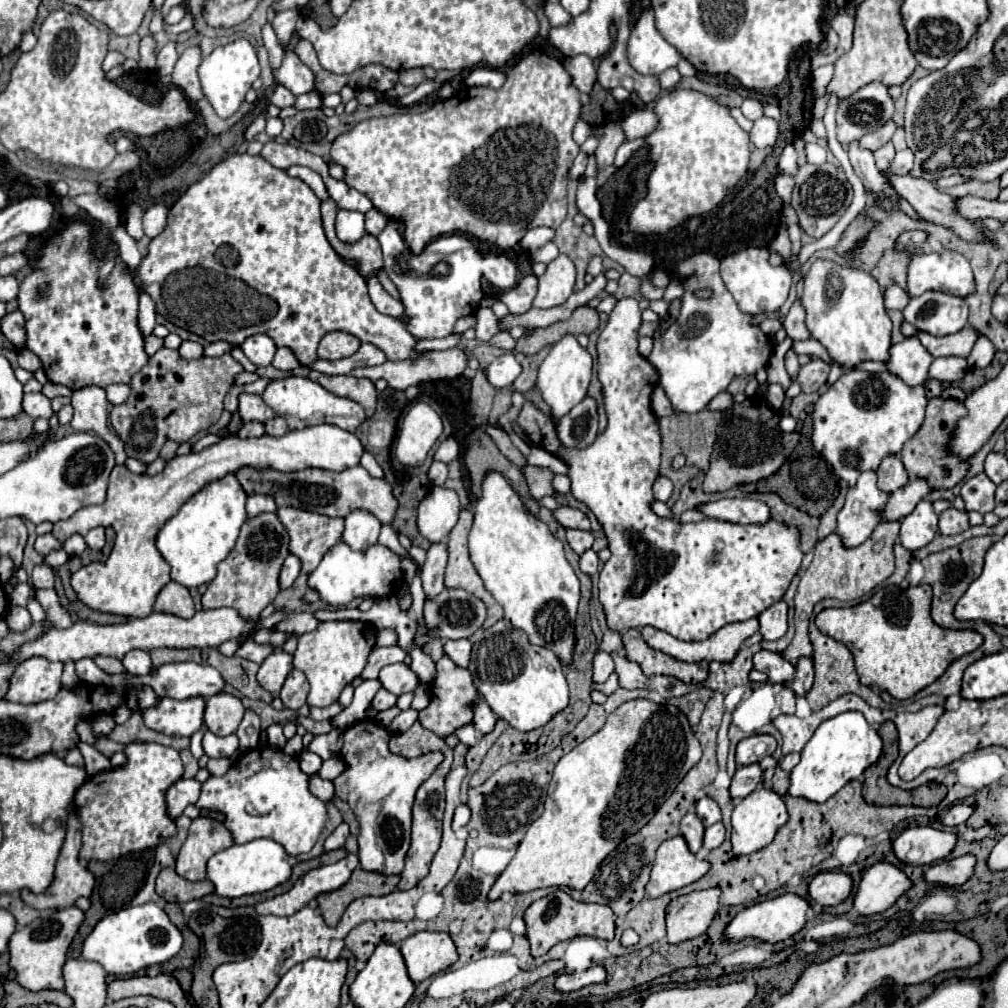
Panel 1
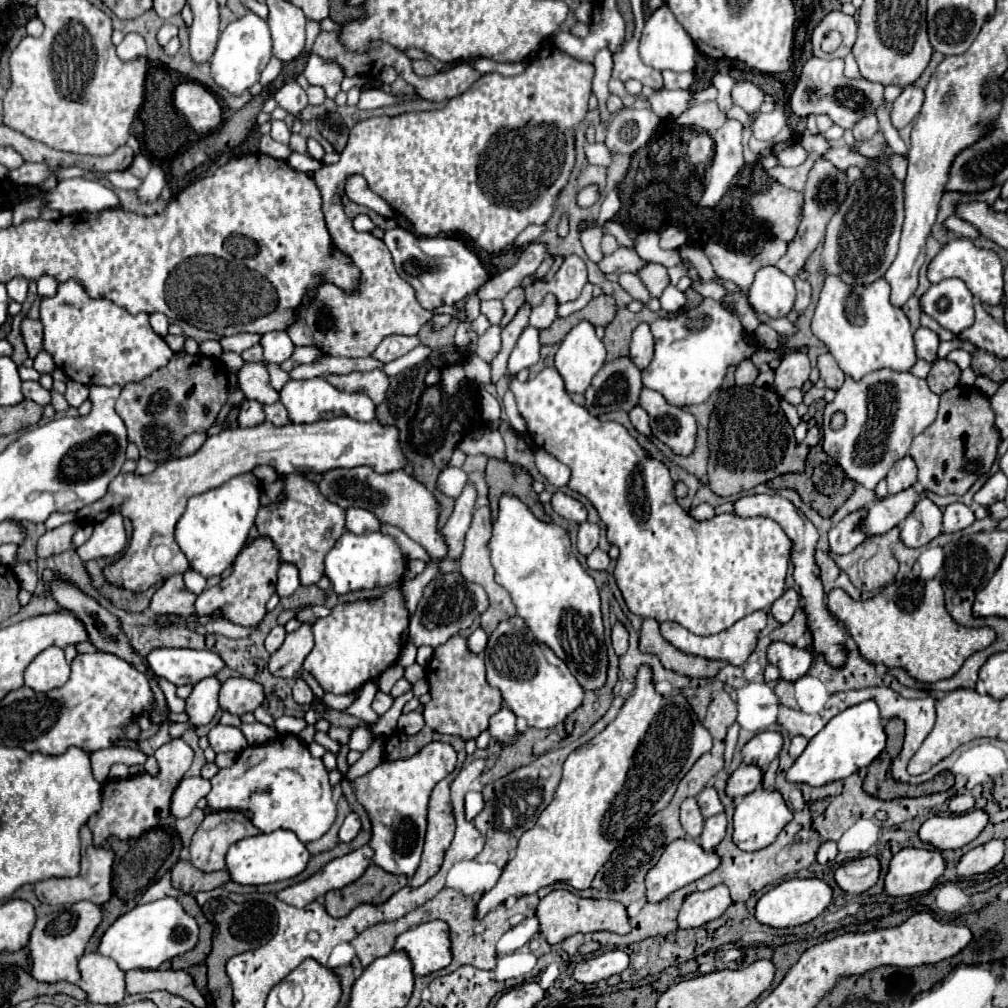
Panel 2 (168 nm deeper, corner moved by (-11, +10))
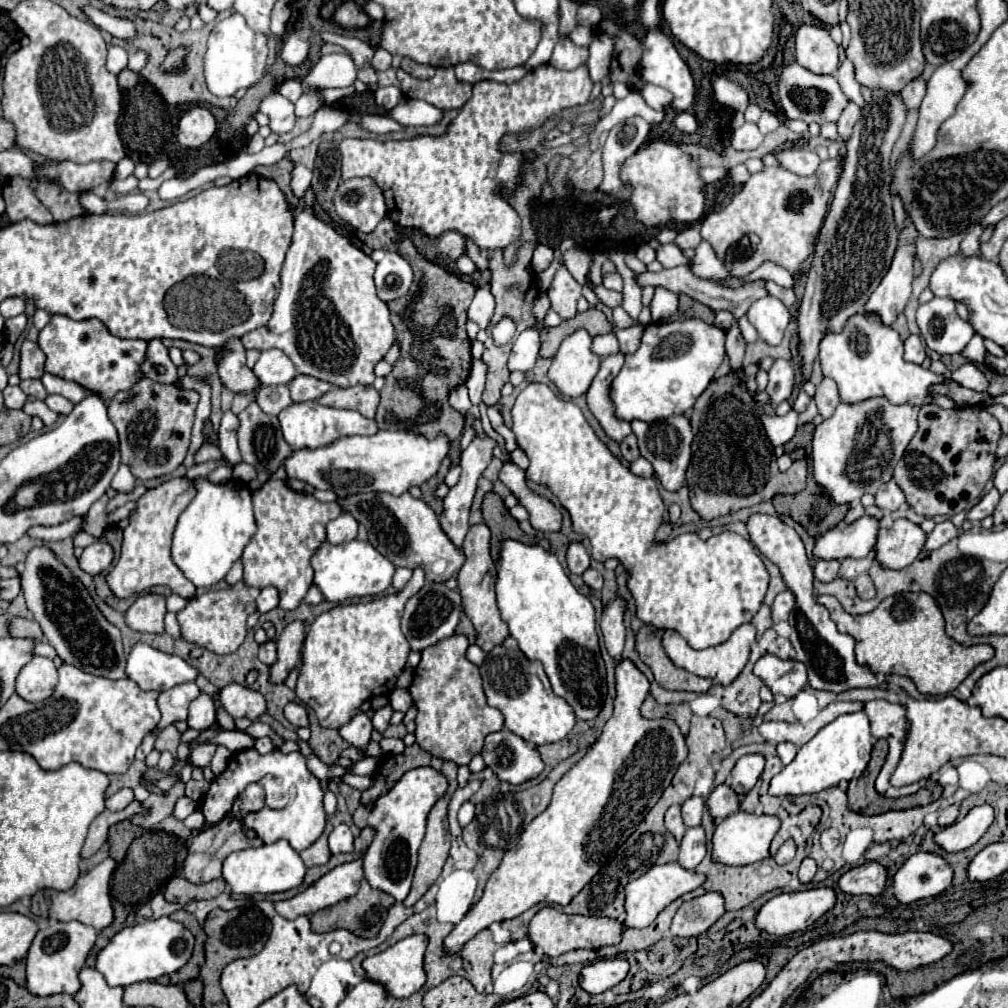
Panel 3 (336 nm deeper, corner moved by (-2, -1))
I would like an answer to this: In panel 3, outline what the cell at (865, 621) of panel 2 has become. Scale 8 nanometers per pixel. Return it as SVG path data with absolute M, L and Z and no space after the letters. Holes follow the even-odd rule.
M927 592L889 596L873 612L861 616L847 614L833 596L819 596L817 602L829 610L839 632L847 632L855 638L857 664L869 666L873 674L907 676L915 682L921 694L949 694L977 664L993 658L993 648L989 644L963 646L949 638L945 634L943 614Z

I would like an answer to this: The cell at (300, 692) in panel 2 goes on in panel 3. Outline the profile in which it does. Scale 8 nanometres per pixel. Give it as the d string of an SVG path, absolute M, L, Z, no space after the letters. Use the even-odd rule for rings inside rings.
M289 704L285 706L285 718L293 722L293 726L307 726L307 710L301 704Z

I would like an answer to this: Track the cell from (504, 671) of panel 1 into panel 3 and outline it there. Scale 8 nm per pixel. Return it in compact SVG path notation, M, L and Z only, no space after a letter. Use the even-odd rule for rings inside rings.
M495 646L485 656L479 670L483 678L487 704L501 710L507 730L535 746L559 742L571 732L575 724L573 708L565 702L565 698L553 694L551 682L545 676L543 668L539 666L537 670L517 646Z

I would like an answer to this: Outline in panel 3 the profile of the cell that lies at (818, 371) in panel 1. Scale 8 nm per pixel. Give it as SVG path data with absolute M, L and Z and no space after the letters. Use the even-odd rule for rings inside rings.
M823 378L821 384L815 390L813 400L815 400L817 408L819 408L819 414L823 418L829 418L833 414L833 410L837 408L837 404L841 402L839 392L837 392L837 384L831 378Z

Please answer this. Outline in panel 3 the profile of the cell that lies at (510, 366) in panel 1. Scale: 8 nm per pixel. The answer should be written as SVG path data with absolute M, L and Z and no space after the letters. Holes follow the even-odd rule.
M527 328L517 336L507 366L511 372L515 370L529 372L535 366L537 356L539 356L539 332Z

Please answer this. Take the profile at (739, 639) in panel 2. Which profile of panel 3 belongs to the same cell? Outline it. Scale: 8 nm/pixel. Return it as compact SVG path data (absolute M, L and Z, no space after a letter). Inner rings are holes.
M743 624L739 626L727 642L723 644L717 644L717 646L711 646L711 648L705 648L705 650L695 650L691 648L675 630L665 630L663 634L663 646L665 646L665 652L669 654L669 658L673 660L675 666L691 672L691 674L697 674L697 676L703 676L703 678L711 678L723 686L731 684L739 672L745 668L747 660L749 660L749 648L751 648L751 642L755 642L755 628L753 624Z

